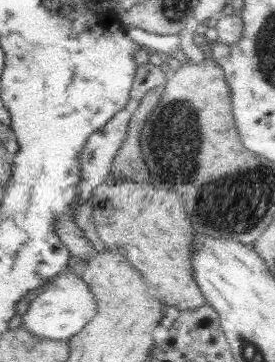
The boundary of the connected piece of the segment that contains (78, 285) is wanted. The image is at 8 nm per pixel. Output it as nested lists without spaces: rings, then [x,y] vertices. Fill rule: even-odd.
[[[64,269],[29,303],[22,316],[22,324],[31,334],[41,338],[65,341],[81,331],[95,315],[96,298],[89,285],[80,277],[80,273]]]

